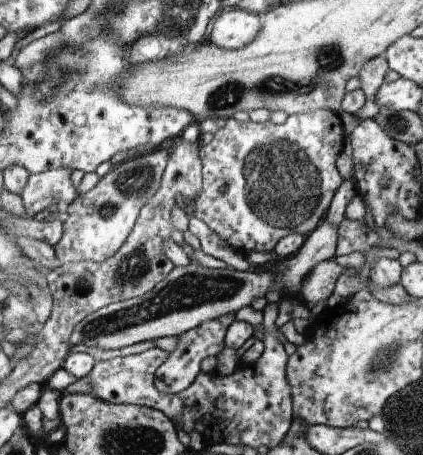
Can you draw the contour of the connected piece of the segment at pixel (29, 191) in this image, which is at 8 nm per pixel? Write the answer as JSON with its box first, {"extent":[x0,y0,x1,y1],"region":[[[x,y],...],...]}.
{"extent":[19,169,72,218],"region":[[[51,169],[43,173],[31,173],[25,188],[19,192],[27,218],[35,218],[45,208],[59,204],[59,194],[69,194],[69,178],[72,170]]]}

